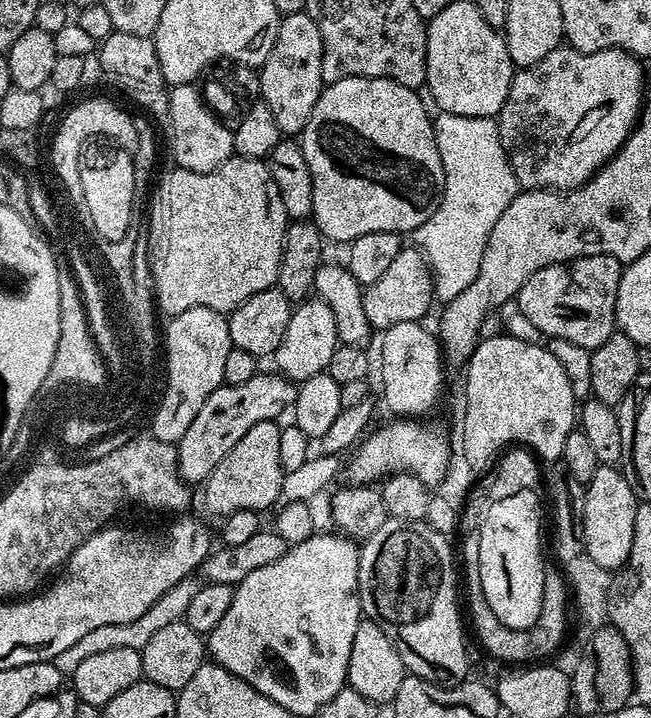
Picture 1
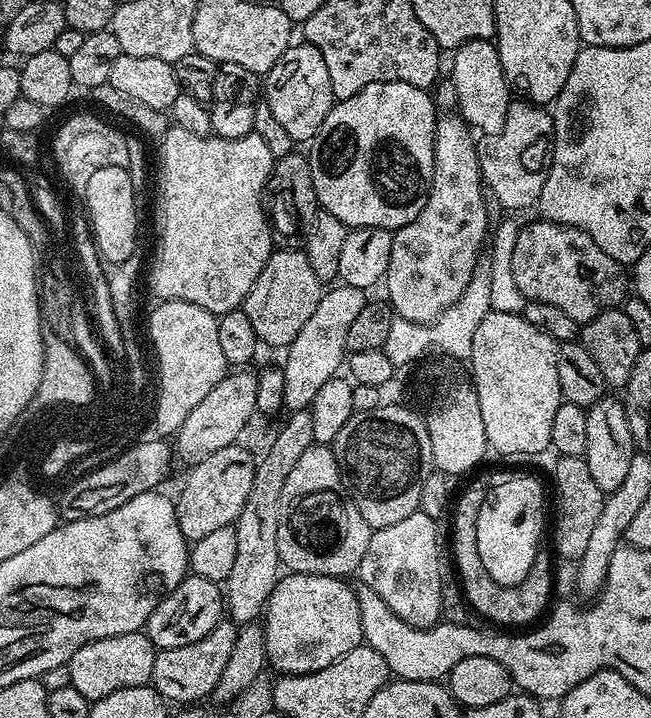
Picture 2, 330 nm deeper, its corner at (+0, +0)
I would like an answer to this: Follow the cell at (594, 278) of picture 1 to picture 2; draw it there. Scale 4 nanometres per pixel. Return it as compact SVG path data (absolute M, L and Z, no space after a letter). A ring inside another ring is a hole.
M535 219L521 227L514 249L514 279L526 300L550 302L550 306L558 306L564 313L570 314L570 318L581 322L592 320L604 311L619 309L624 304L624 295L630 292L629 277L624 277L625 265L610 258L610 254L606 254L606 250L602 250L590 234L565 224L556 224L553 220Z

